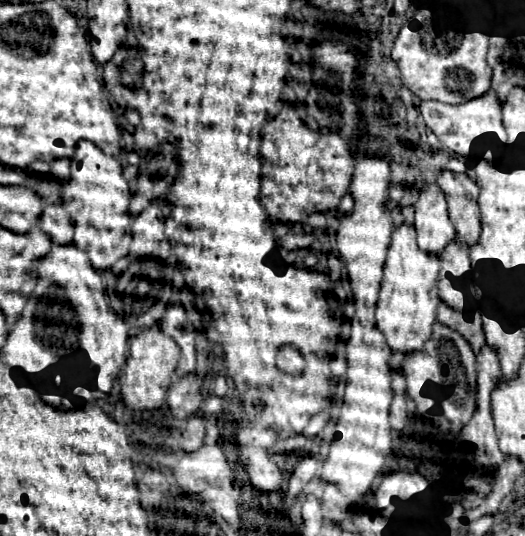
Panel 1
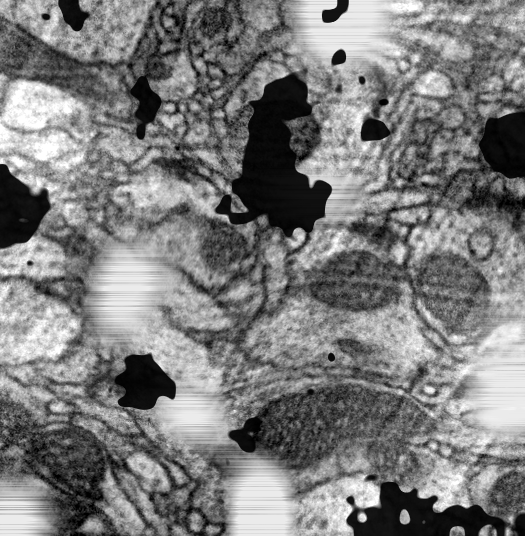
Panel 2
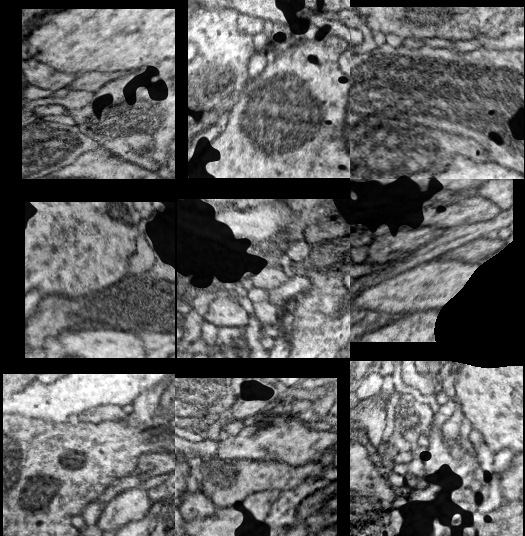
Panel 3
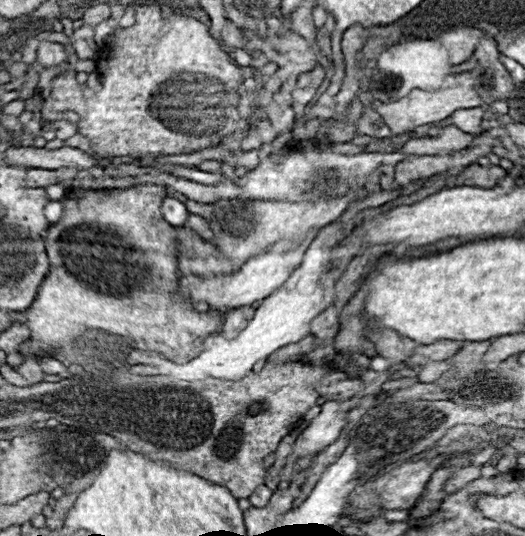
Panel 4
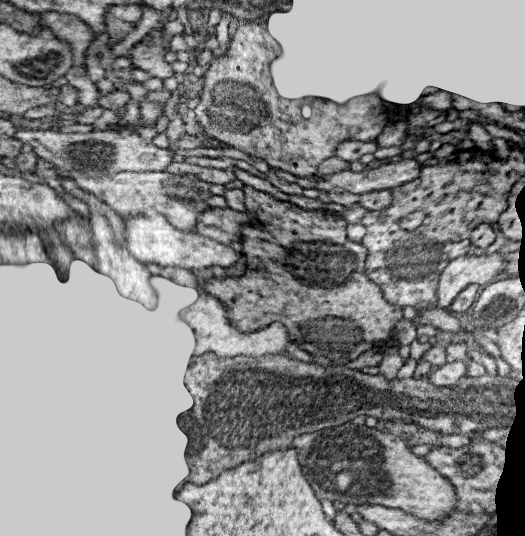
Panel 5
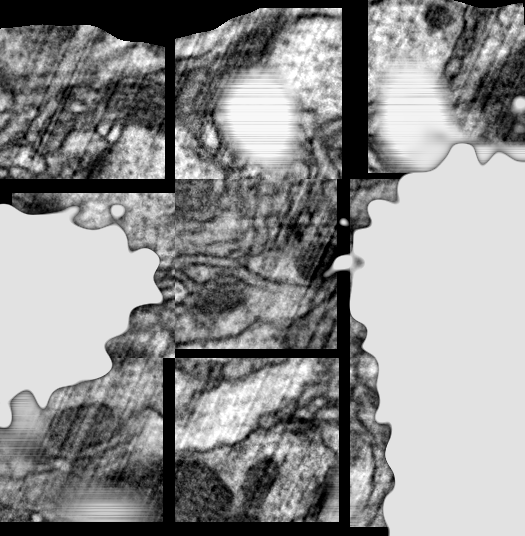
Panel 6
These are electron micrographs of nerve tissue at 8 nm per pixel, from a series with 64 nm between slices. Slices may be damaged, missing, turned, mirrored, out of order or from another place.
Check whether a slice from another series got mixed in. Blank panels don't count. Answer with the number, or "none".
1

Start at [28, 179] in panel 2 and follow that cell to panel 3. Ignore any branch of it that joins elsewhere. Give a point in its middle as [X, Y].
[474, 210]

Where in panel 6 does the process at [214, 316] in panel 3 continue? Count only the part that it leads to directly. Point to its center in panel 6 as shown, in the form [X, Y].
[26, 156]

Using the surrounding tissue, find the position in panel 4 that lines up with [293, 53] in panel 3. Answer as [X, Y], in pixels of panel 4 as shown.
[102, 202]

